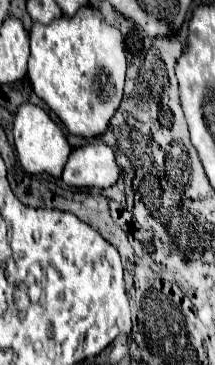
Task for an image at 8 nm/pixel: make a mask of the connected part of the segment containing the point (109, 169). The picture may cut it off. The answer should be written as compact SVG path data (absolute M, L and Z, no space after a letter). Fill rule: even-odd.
M91 143L71 151L63 169L63 181L71 187L113 187L121 171L113 149L105 143Z

